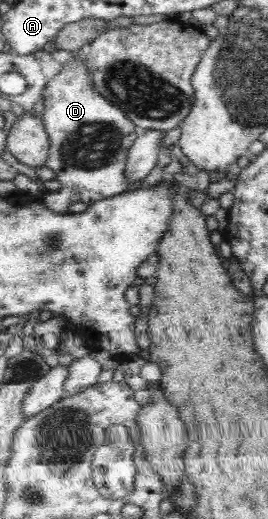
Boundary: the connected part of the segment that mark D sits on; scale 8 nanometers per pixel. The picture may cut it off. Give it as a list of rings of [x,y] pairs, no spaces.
[[[77,50],[72,51],[71,55],[72,62],[61,64],[56,74],[40,87],[40,101],[44,107],[42,124],[50,141],[46,166],[56,172],[55,179],[60,182],[58,192],[44,192],[40,197],[43,205],[56,214],[68,214],[68,208],[76,202],[91,205],[128,191],[131,182],[124,173],[128,151],[139,137],[136,133],[136,125],[126,117],[126,114],[94,89],[90,69],[87,68],[88,54]]]

